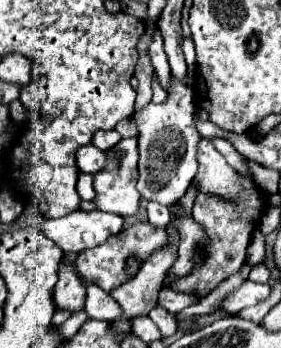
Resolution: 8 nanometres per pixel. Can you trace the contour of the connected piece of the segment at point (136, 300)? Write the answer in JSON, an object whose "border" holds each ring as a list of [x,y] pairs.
{"border":[[[169,223],[167,225],[167,245],[165,247],[159,247],[159,251],[153,251],[151,257],[143,263],[143,267],[139,269],[139,273],[135,275],[135,279],[119,285],[117,289],[111,291],[111,297],[123,307],[125,311],[125,319],[121,321],[113,321],[115,323],[115,329],[117,331],[129,331],[129,323],[127,323],[127,317],[137,317],[137,315],[149,315],[149,311],[157,305],[157,293],[159,289],[163,287],[163,279],[169,271],[169,267],[175,263],[175,255],[177,255],[177,247],[179,245],[179,231],[175,231],[175,223]]]}

